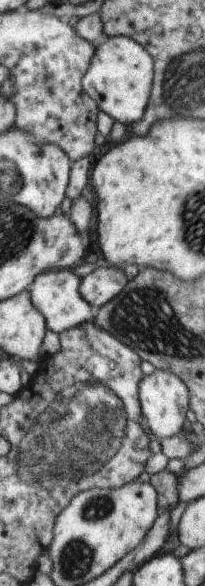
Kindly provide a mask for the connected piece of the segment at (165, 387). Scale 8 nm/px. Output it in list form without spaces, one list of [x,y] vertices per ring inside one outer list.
[[[157,369],[153,374],[147,376],[141,383],[139,388],[139,397],[141,397],[142,418],[147,420],[147,426],[151,429],[151,433],[157,439],[167,439],[177,436],[183,426],[185,426],[185,418],[189,412],[189,396],[183,380],[175,374]]]

